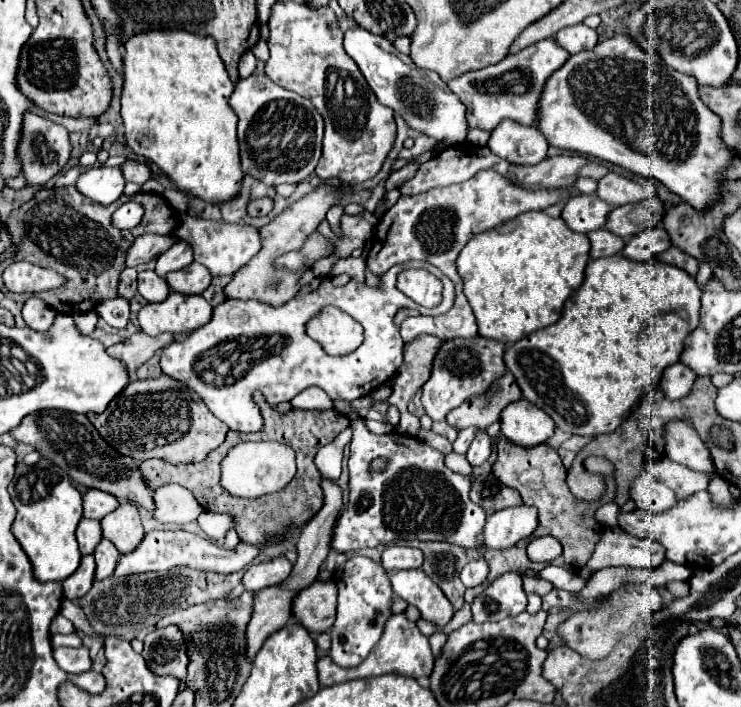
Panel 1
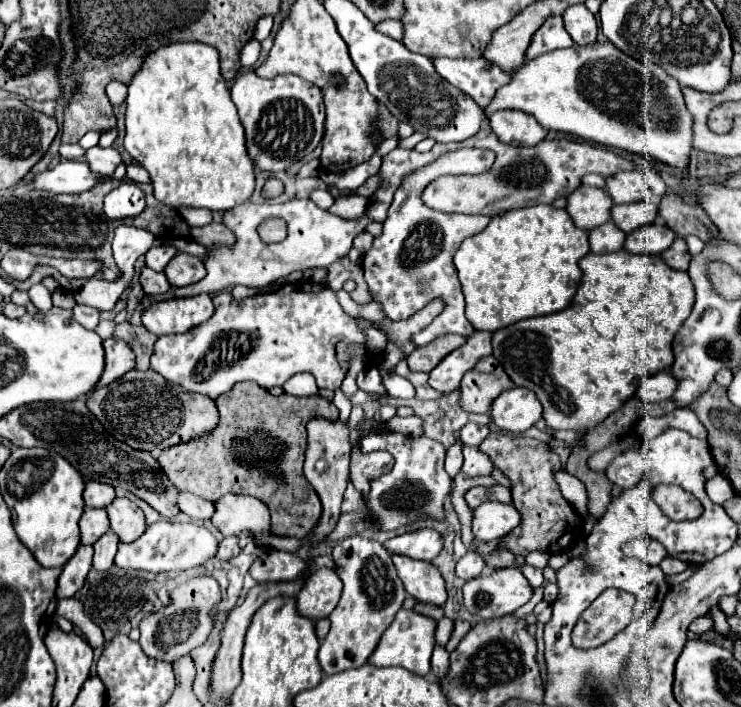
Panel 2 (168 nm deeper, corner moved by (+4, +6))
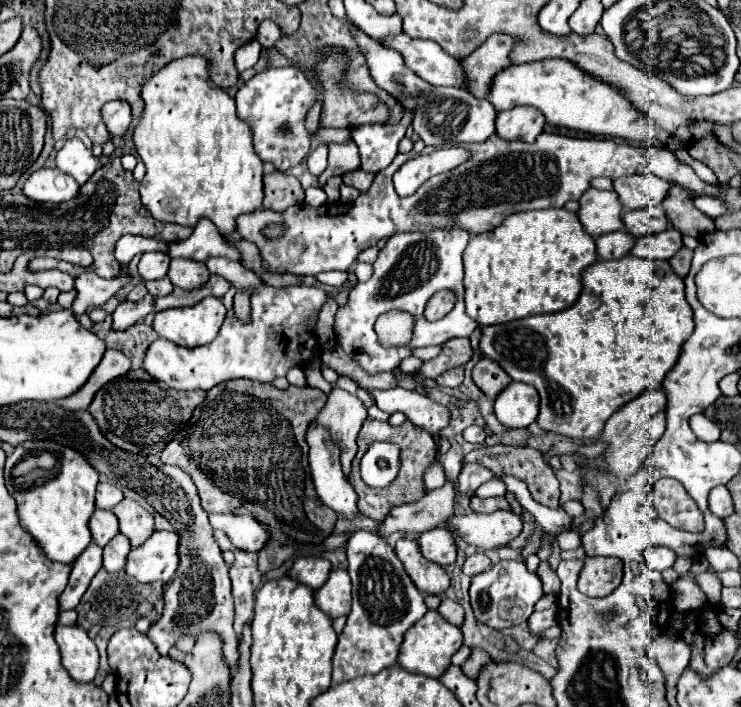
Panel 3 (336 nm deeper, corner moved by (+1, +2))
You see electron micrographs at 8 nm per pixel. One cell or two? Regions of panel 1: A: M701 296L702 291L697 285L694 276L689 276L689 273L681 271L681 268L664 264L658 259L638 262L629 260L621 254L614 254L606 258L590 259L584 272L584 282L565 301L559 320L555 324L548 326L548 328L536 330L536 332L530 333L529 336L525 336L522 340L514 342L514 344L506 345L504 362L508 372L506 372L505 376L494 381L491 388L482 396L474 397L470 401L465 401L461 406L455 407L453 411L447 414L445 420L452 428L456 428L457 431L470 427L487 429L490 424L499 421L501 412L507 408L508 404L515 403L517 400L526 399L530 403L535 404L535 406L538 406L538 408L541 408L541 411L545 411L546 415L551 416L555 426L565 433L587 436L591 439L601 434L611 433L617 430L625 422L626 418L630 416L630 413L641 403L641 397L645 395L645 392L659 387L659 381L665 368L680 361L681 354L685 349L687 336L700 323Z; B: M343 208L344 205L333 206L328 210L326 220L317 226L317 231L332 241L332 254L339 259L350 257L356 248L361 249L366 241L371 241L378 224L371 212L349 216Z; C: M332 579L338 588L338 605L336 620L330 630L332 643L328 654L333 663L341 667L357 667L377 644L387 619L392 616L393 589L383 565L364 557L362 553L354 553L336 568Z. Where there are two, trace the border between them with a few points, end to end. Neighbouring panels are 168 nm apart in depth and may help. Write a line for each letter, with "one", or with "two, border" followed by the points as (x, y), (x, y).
A: two, border (508, 372), (513, 376), (523, 398)
B: two, border (344, 213), (340, 217), (343, 235), (341, 237), (329, 228), (326, 218)
C: one

